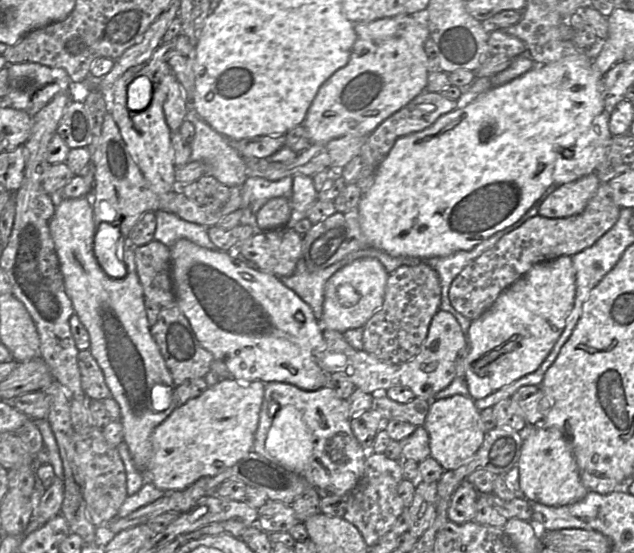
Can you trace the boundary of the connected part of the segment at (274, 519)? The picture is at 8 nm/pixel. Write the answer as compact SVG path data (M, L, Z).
M268 500L258 509L258 528L266 533L289 532L298 523L290 505Z

